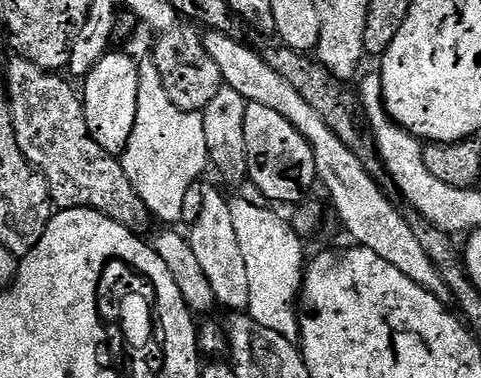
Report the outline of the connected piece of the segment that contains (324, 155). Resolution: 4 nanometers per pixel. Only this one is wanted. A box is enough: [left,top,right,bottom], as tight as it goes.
[204,31,451,302]

